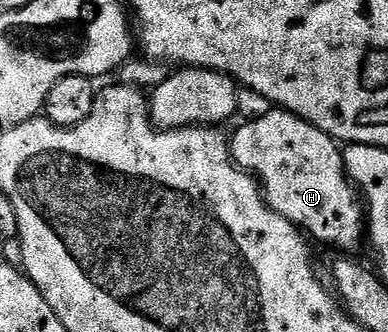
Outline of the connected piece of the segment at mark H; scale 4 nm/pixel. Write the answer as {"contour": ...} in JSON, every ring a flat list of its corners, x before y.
{"contour":[[280,108,244,124,231,134,233,161,257,179,270,208,304,231,314,243,334,246,341,250,337,252,353,252,360,242,362,245,367,234,367,214,345,172,343,150,337,139]]}

